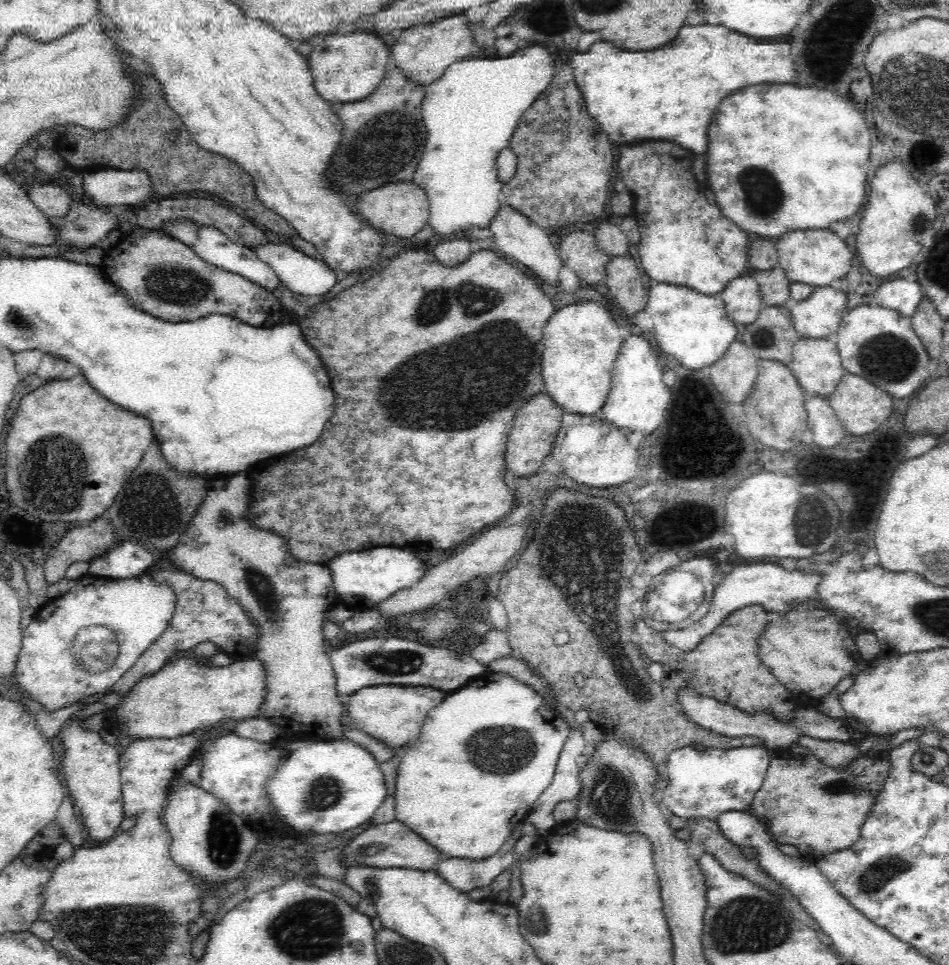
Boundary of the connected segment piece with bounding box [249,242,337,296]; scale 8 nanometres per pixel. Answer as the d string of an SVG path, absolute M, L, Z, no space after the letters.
M286 242L249 249L252 249L262 262L270 265L279 282L294 294L320 296L336 284L335 271L323 260L297 250Z

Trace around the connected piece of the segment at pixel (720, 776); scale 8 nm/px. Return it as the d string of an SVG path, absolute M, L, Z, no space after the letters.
M710 746L700 752L694 747L673 750L667 767L669 783L664 790L663 802L679 818L705 818L714 821L727 810L743 810L750 806L754 794L767 774L771 751L763 747L743 746L724 750Z

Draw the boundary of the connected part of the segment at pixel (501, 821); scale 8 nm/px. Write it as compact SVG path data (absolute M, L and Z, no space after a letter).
M485 671L479 678L470 680L462 689L448 692L444 701L430 712L430 720L424 722L415 743L401 757L396 777L395 818L429 842L435 850L439 850L444 858L482 860L482 858L493 856L500 850L502 844L505 844L516 824L525 820L526 814L538 797L552 784L559 754L566 744L568 735L568 724L557 715L554 709L546 706L542 697L532 687L512 678L509 674Z

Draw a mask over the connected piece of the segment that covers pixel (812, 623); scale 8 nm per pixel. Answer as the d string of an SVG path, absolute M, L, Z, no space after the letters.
M813 602L798 604L785 615L776 615L757 642L758 658L792 696L822 698L844 678L854 678L866 670L854 635L843 630L833 614Z

